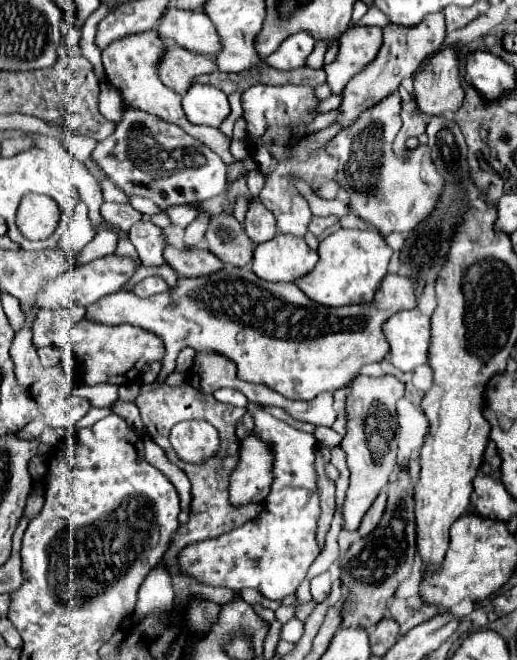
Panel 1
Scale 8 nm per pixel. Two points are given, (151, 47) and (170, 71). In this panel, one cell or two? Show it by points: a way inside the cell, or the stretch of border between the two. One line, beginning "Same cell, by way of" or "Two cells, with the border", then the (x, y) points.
Two cells, with the border (167, 44), (164, 59), (161, 60), (160, 67), (158, 67), (158, 73), (163, 84), (182, 97)

